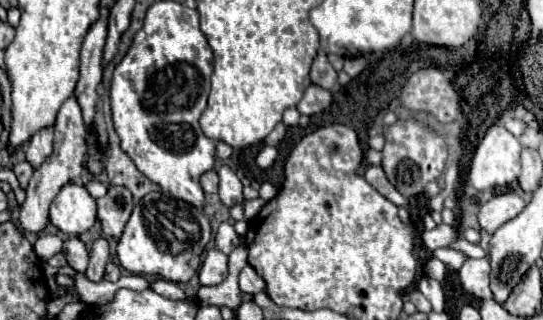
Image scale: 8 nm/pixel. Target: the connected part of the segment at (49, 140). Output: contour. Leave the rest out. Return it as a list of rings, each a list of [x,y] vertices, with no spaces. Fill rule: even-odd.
[[[53,125],[41,129],[39,133],[35,133],[29,141],[29,149],[25,153],[25,159],[33,165],[33,167],[39,167],[47,157],[49,153],[53,151]]]

